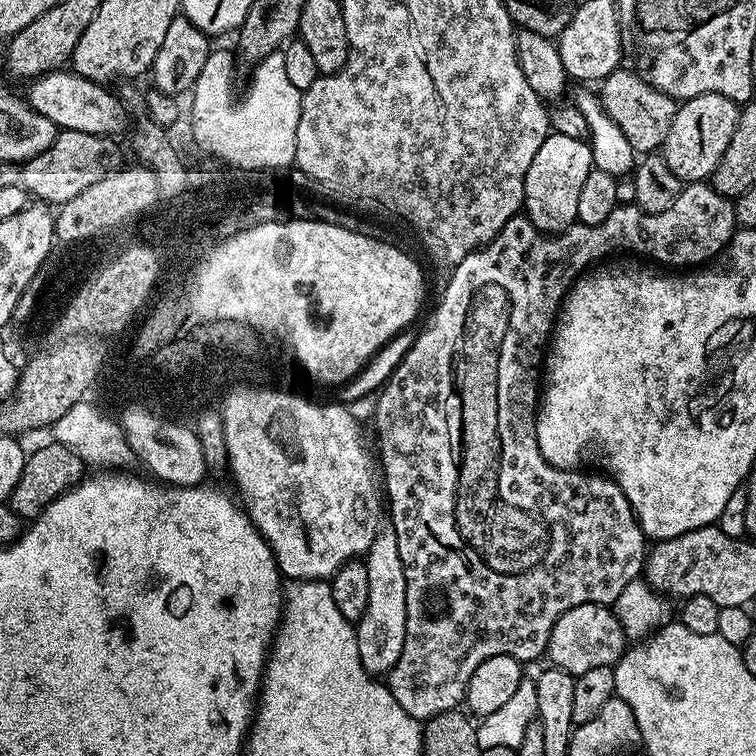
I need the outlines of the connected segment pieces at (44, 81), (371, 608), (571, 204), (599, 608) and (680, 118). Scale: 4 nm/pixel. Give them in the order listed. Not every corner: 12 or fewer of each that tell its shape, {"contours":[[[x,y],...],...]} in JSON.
{"contours":[[[71,70],[37,76],[26,102],[57,129],[118,136],[123,104]],[[398,536],[366,554],[370,602],[355,621],[358,658],[380,678],[406,642],[406,578]],[[550,134],[526,170],[522,205],[538,231],[577,223],[591,143]],[[583,604],[554,622],[546,656],[577,677],[612,668],[626,637],[613,609]],[[698,94],[677,107],[662,155],[681,182],[711,177],[741,105]]]}

